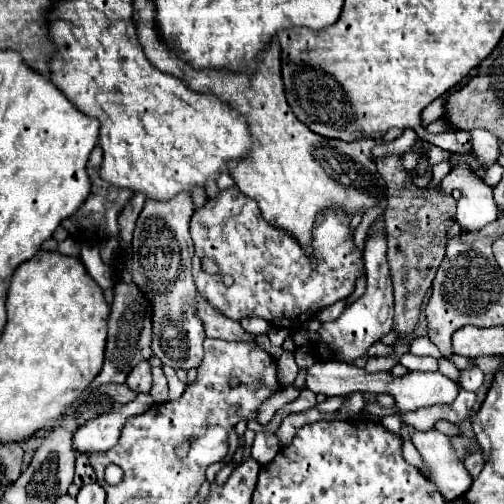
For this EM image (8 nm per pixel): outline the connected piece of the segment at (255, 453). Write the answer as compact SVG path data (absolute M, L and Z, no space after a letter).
M260 432L260 434L256 434L256 440L252 444L252 458L258 464L266 466L266 464L270 464L270 460L274 460L274 456L278 454L280 448L282 448L282 444L274 434Z

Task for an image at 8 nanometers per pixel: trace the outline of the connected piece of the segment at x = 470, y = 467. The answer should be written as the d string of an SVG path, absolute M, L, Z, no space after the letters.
M478 450L478 452L474 452L474 454L468 454L468 456L466 456L466 460L464 460L464 464L466 464L466 470L468 470L468 474L476 478L476 476L480 474L482 466L484 466L484 458L482 458L482 452Z

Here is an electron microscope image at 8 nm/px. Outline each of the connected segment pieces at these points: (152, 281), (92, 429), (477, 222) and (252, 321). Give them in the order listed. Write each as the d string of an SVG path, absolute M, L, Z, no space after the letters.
M182 192L182 196L174 196L174 200L146 200L138 220L136 220L136 230L134 230L134 252L132 252L132 282L138 284L138 288L146 294L146 298L154 306L154 340L152 340L152 350L154 354L162 360L164 366L172 366L174 370L196 370L202 364L202 342L206 338L202 322L194 316L194 294L196 294L196 284L192 278L192 256L194 256L194 244L190 238L188 222L194 214L194 204L190 194Z
M138 394L134 402L124 404L122 408L118 408L110 414L104 414L100 418L90 420L72 438L78 454L106 452L112 446L116 446L116 442L120 438L120 430L124 428L126 420L130 416L138 416L138 414L146 412L152 404L154 404L154 400L150 394Z
M466 162L452 166L450 174L442 182L444 192L452 192L454 188L462 192L456 212L456 220L462 230L480 230L488 222L496 220L498 208L494 204L492 188L486 186Z
M242 318L240 324L242 324L242 328L246 332L252 332L252 334L268 334L268 322L266 320L260 320L260 318Z

